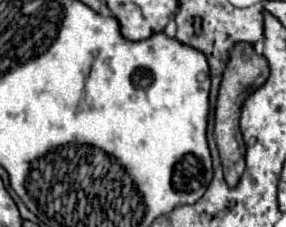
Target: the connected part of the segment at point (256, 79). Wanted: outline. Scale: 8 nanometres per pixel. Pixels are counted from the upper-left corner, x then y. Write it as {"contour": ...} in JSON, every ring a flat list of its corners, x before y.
{"contour":[[239,43,231,51,231,61,229,61,229,65,227,65,227,69,223,73,219,99,217,99,217,107,215,107,215,141,217,141,219,155,221,155,225,181,227,181,229,187,235,187,239,183,243,171,245,171,245,141,243,141,241,131,239,131,241,105,255,89,259,89,267,81,267,77,269,77,267,59,257,55,251,45]]}

